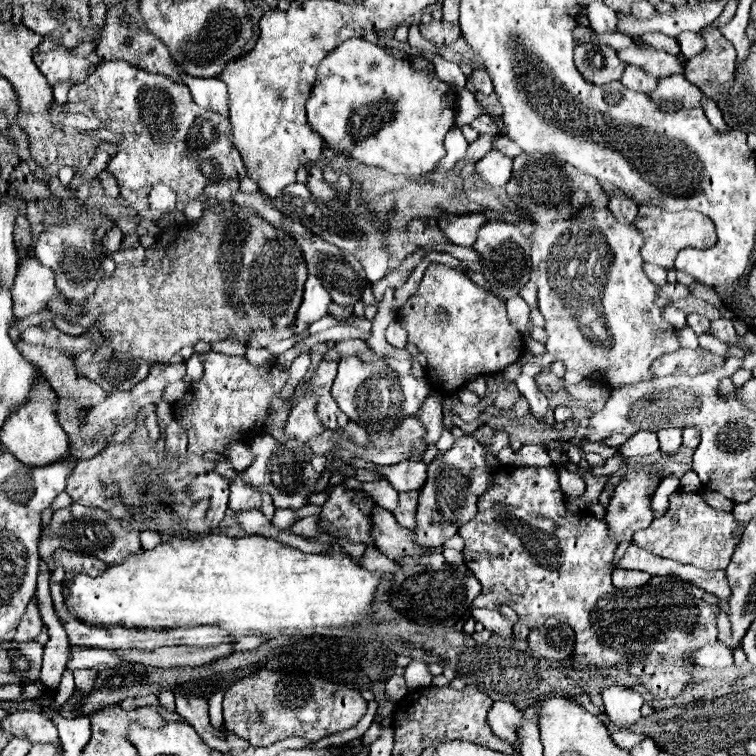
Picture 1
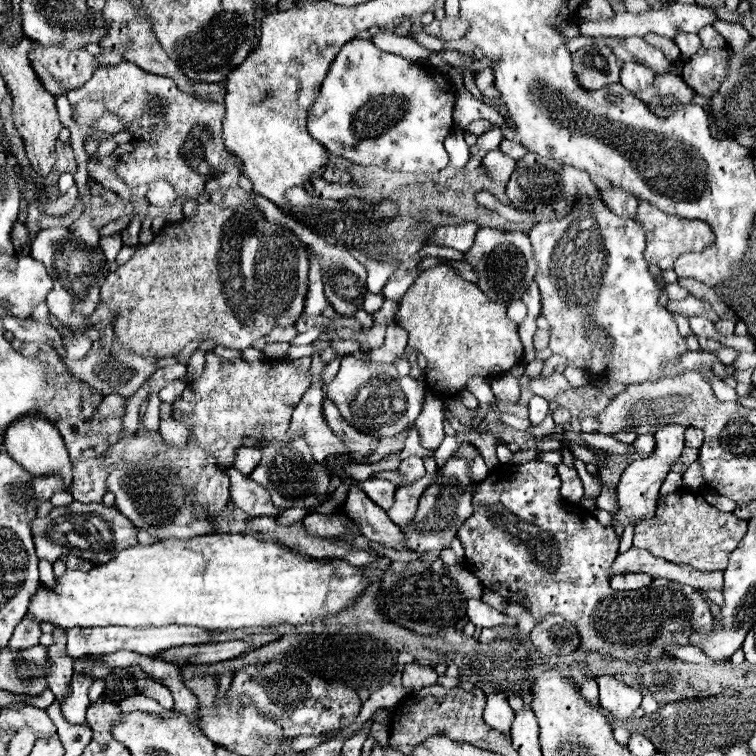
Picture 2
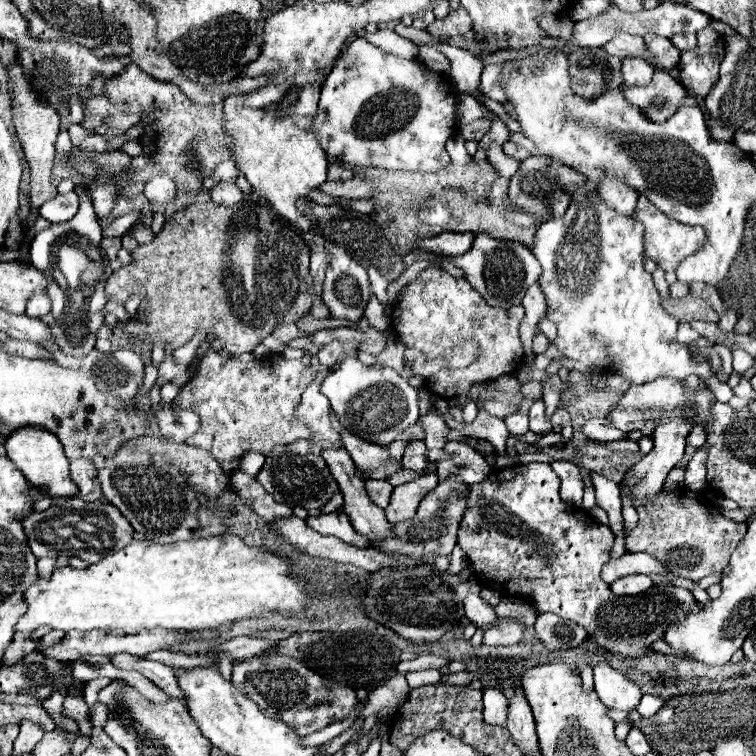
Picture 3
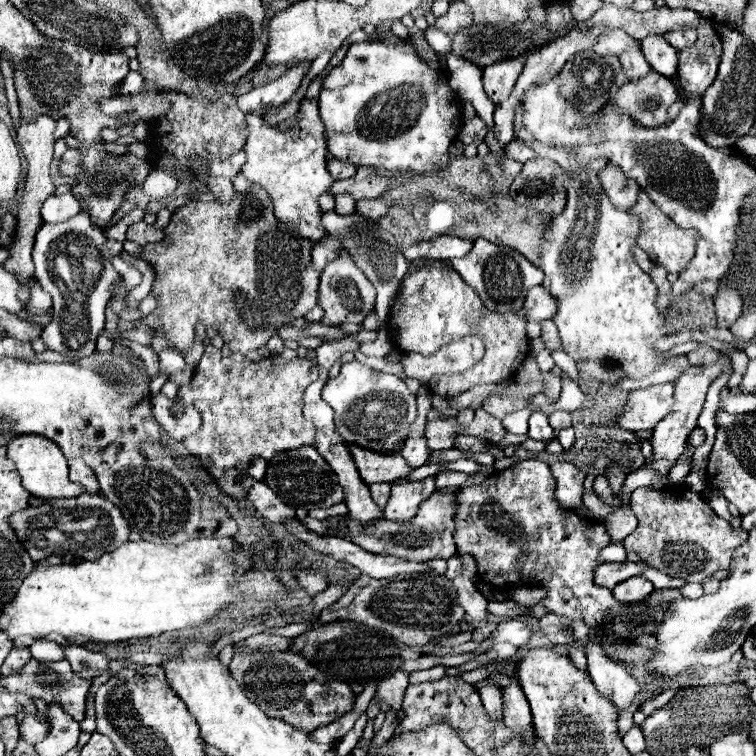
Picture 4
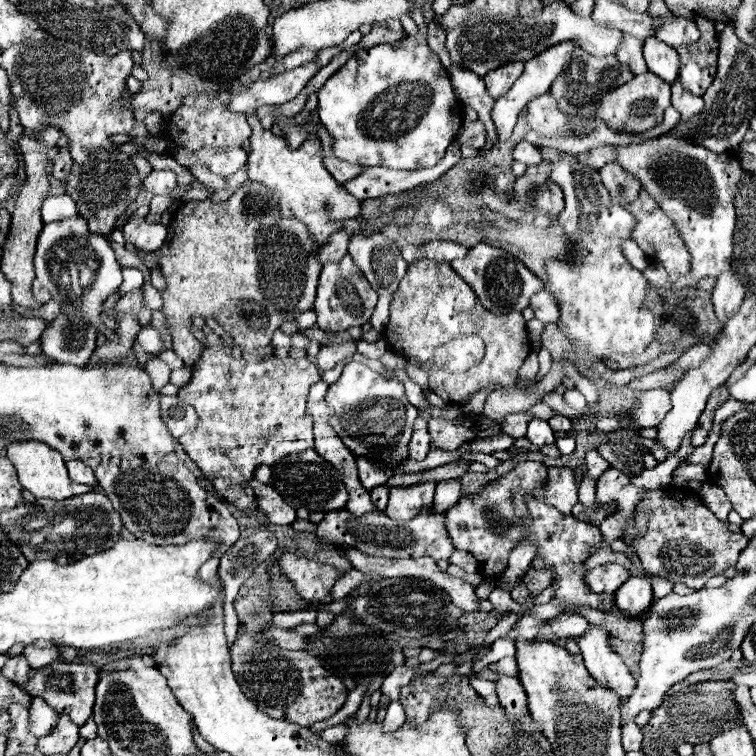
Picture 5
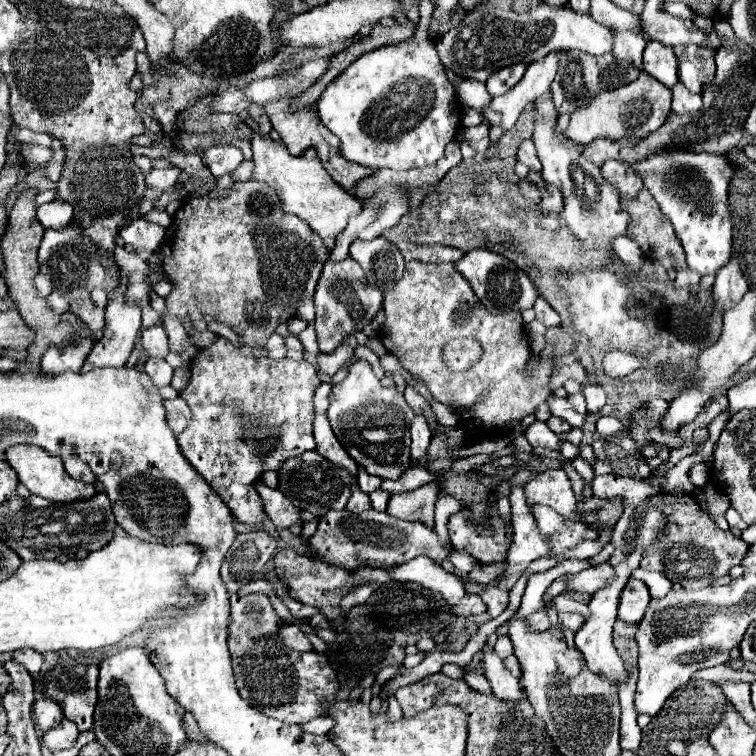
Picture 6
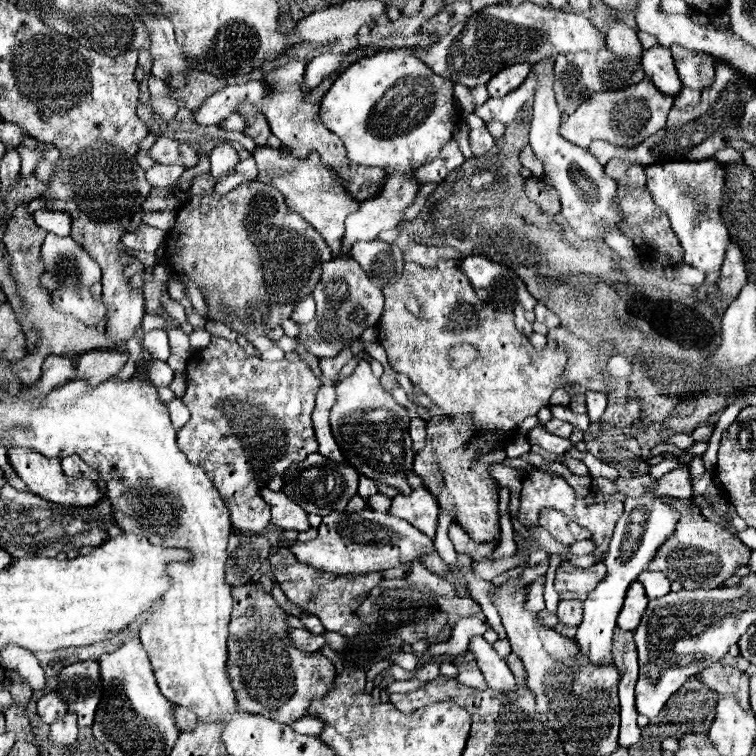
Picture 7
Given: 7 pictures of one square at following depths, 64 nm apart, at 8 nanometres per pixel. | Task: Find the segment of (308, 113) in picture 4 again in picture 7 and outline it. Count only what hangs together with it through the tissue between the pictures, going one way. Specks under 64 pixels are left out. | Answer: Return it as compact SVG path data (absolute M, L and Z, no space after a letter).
M256 148L254 152L254 160L258 164L260 174L264 174L266 166L274 166L274 168L282 168L286 170L286 176L280 178L272 178L272 180L264 180L268 184L272 184L274 188L278 188L284 196L286 196L286 204L290 204L290 210L298 212L308 224L312 224L322 238L326 240L326 244L332 250L334 258L342 258L342 238L344 238L344 220L348 214L354 214L360 206L358 200L354 200L348 190L332 176L332 172L320 162L320 156L316 152L312 152L308 158L300 160L288 154L282 154L280 150L274 148Z

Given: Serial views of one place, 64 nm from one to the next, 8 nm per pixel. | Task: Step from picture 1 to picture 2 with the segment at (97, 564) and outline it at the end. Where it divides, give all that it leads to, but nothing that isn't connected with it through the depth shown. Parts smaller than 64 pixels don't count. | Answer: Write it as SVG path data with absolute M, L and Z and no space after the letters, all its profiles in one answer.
M62 556L62 560L66 562L66 568L70 570L90 570L92 568L92 562L86 562L86 560L80 560L76 556Z

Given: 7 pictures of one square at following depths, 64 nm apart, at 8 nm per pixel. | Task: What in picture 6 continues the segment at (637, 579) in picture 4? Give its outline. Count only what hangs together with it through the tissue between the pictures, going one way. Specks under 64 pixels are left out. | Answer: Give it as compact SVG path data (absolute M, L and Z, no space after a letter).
M630 580L626 584L626 592L622 592L622 604L618 606L618 618L626 624L638 624L648 608L650 594L644 582L640 580Z

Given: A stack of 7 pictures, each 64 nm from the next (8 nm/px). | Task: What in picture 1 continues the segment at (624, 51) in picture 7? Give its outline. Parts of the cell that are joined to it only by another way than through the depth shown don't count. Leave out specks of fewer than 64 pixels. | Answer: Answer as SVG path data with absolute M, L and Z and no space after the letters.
M626 66L622 80L620 80L628 90L636 90L636 92L650 92L656 88L656 78L646 74L642 68L638 66Z

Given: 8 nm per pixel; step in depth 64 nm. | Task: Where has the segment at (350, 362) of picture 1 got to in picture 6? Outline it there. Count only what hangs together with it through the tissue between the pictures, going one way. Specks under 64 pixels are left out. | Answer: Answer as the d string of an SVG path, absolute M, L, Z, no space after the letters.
M356 360L350 366L348 376L332 388L328 418L342 448L368 474L384 480L398 480L408 468L412 468L410 424L414 412L404 398L398 396L396 388L380 386L380 380L374 376L368 362Z

